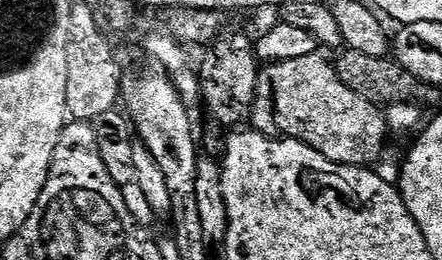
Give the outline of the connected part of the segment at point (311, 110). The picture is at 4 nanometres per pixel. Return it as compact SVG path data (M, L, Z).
M322 54L267 63L258 74L253 120L261 135L304 142L332 164L370 166L385 153L388 125L383 109L360 98L356 90L348 90L340 82L337 67Z

